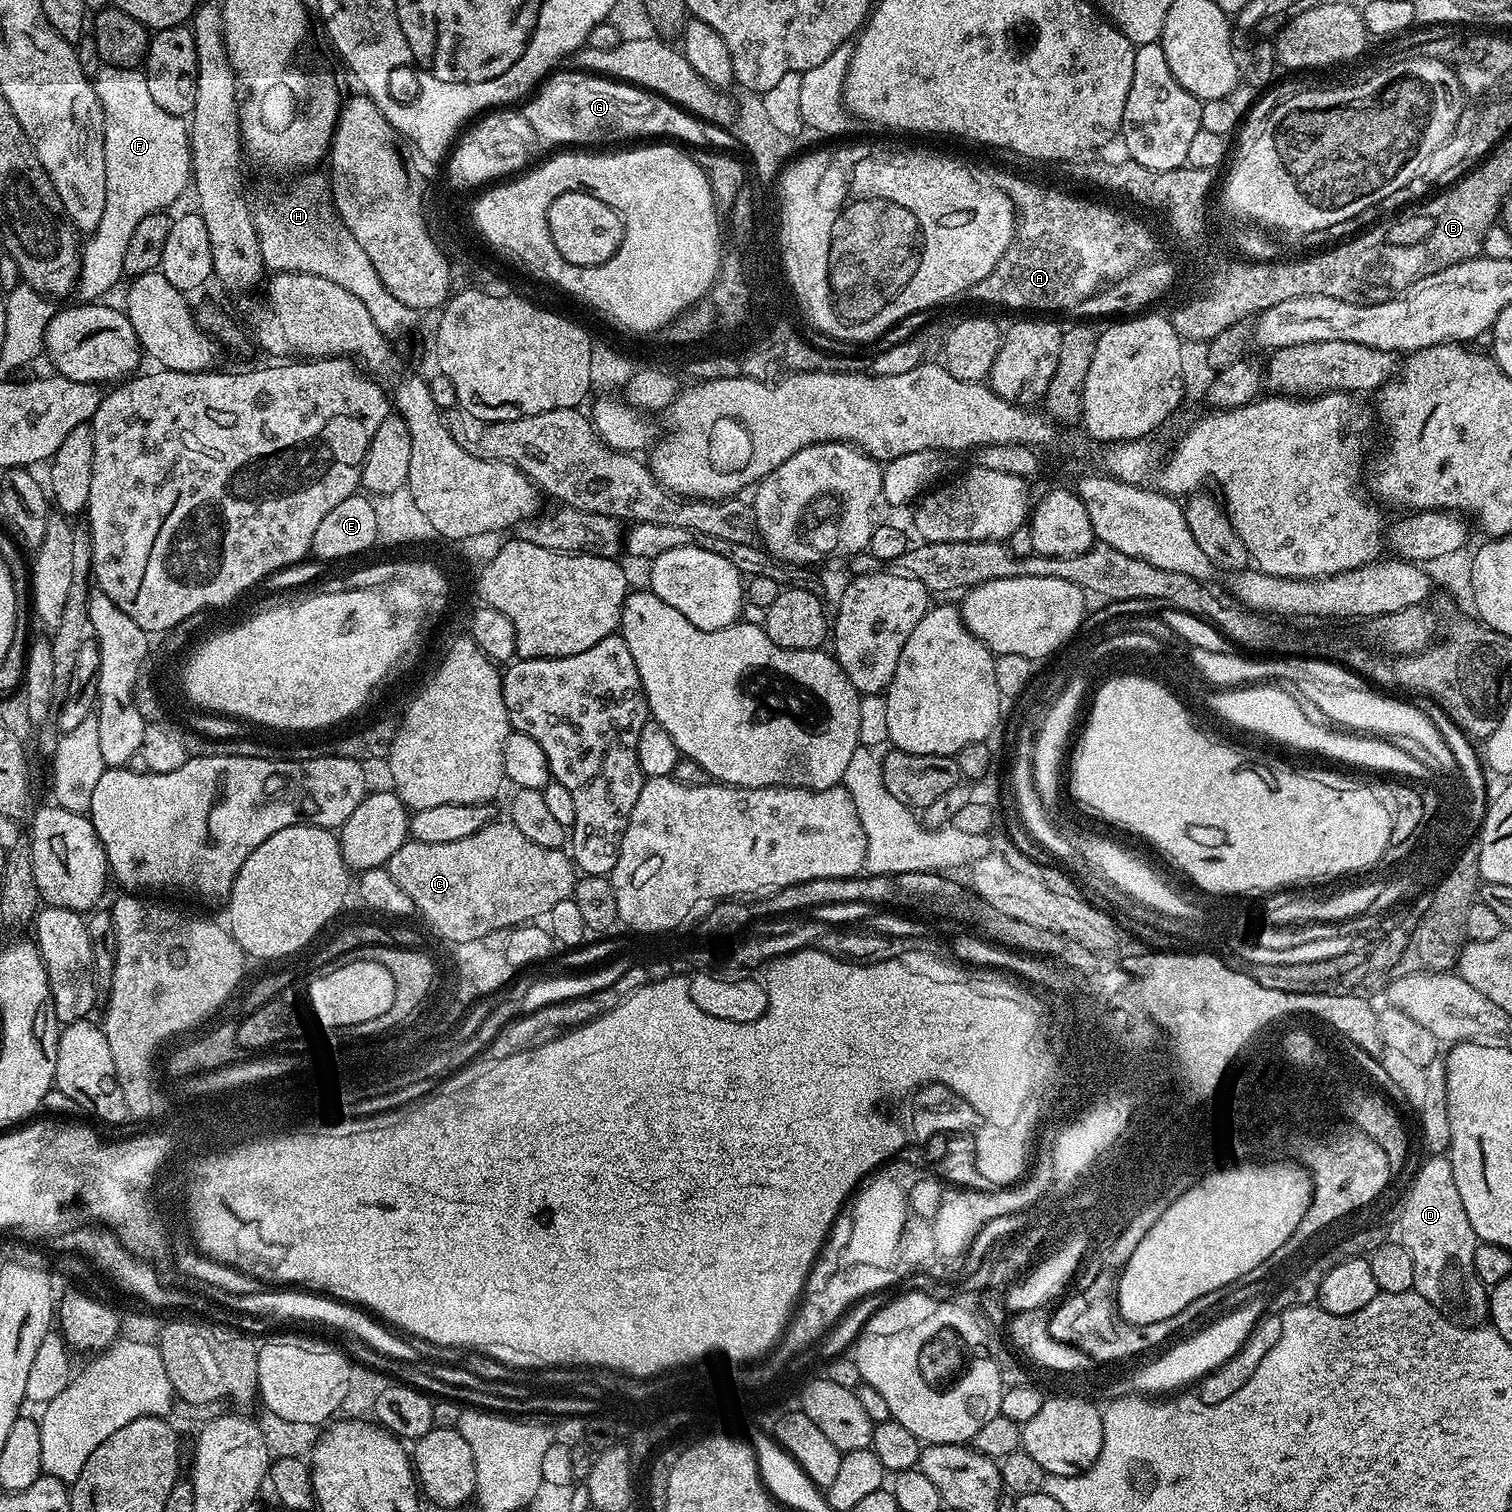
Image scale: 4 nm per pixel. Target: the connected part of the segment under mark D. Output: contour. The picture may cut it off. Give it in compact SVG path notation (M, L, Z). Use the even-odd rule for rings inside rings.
M1452 1162L1428 1164L1409 1197L1405 1209L1404 1233L1399 1242L1413 1259L1413 1289L1434 1306L1451 1324L1475 1328L1489 1319L1489 1289L1474 1270L1474 1250L1478 1243L1470 1218L1462 1206L1458 1186L1454 1182Z

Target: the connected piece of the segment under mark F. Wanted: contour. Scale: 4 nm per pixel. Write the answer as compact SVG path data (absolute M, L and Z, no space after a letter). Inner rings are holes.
M101 65L99 72L94 77L96 86L96 97L102 106L102 114L104 115L104 149L106 150L106 210L102 210L102 219L99 220L98 226L87 237L88 241L83 241L82 251L80 254L80 278L78 281L79 299L84 302L96 302L104 296L119 280L124 276L124 259L126 258L126 246L130 242L130 237L134 235L134 229L138 227L138 222L142 222L142 218L146 218L146 214L154 214L155 212L163 212L171 209L171 204L179 198L184 192L184 187L189 187L190 177L192 175L192 153L190 151L190 128L181 117L174 114L166 114L166 110L162 110L162 106L158 106L158 102L154 102L153 96L150 94L150 88L146 84L143 71L139 69L121 70L108 65Z

